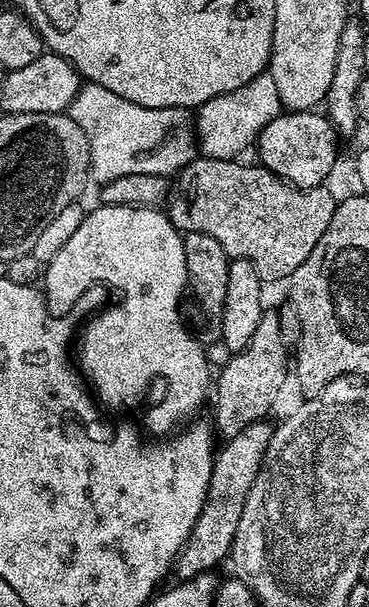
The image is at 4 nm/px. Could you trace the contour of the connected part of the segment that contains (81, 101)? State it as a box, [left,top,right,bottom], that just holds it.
[69,82,197,183]

